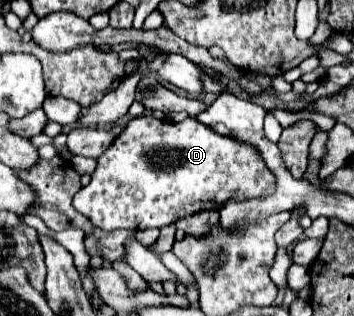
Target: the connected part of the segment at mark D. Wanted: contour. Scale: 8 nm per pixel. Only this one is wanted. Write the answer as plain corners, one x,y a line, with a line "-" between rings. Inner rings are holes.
140,115
126,123
124,131
106,147
106,151
96,159
98,165
90,175
90,183
82,187
74,195
74,207
86,215
92,225
112,231
112,229
152,229
172,225
182,217
208,211
222,209
230,199
248,201
260,199
264,195
272,195
276,189
274,173
264,165
260,151
234,137
218,135
212,127
196,121
166,121
156,119
152,115

